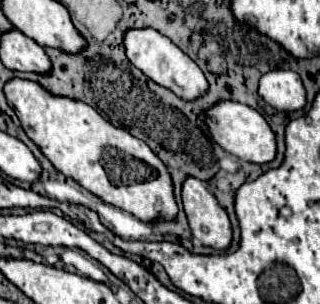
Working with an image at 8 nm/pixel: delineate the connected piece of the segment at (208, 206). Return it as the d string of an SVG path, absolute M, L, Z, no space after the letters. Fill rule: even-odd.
M187 175L181 185L181 201L191 233L203 245L227 249L231 243L229 217L219 207L217 199L207 191L205 183Z

